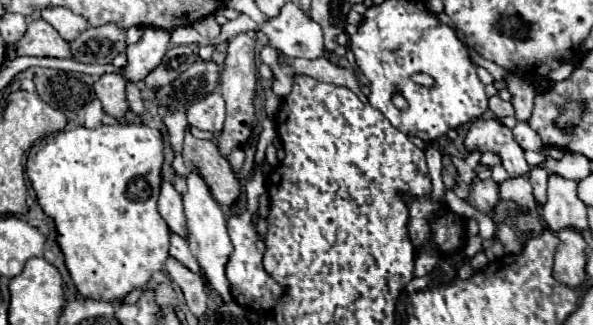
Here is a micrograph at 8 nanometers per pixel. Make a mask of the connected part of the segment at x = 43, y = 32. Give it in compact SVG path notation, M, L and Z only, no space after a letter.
M44 19L30 21L28 31L16 43L16 55L34 55L34 57L60 57L74 59L70 43L64 41L52 25Z

